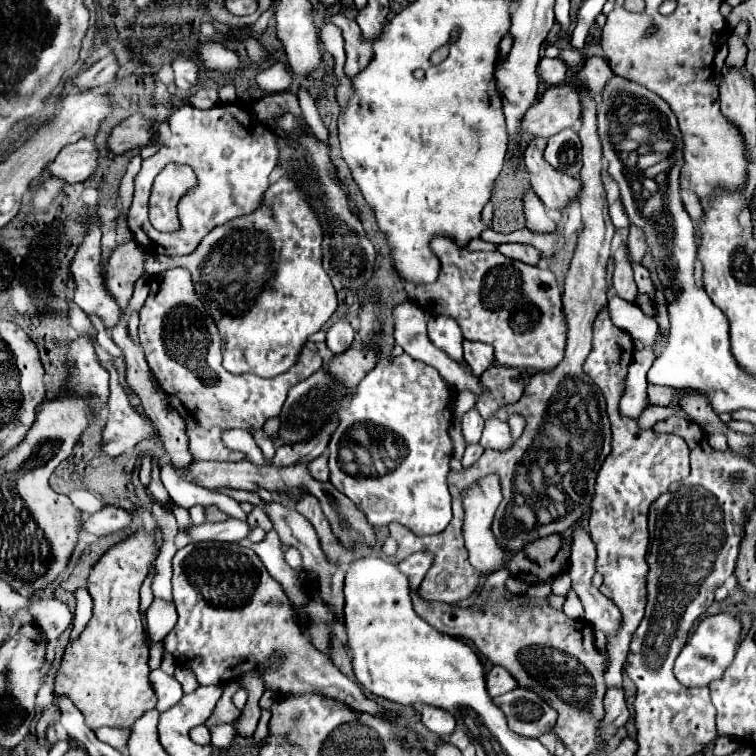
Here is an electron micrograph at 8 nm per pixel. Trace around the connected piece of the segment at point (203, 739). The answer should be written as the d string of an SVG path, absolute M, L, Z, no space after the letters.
M205 725L197 726L190 731L190 738L197 744L207 745L211 743L209 729Z

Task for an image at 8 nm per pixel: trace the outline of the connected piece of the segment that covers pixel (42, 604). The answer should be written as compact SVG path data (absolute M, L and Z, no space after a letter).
M33 598L29 606L29 614L31 614L31 622L37 624L41 636L45 636L49 642L55 642L57 636L71 622L69 608L53 598Z

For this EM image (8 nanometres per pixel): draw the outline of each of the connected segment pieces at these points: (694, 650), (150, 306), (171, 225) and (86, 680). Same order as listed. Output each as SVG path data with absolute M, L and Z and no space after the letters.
M715 614L715 616L703 618L675 660L675 668L673 668L675 678L685 688L709 686L713 680L719 680L735 658L735 652L741 640L741 630L743 630L741 620L731 614Z
M171 268L161 274L151 276L149 288L151 288L151 292L139 312L141 314L141 322L139 322L141 346L145 350L145 358L147 358L147 364L153 372L155 380L159 382L161 390L169 398L169 406L173 410L177 410L179 416L185 420L185 430L187 430L187 438L189 438L189 452L191 452L193 460L227 460L227 462L245 460L243 452L233 452L227 446L223 446L223 440L221 440L223 432L233 430L233 428L241 428L247 432L261 430L265 420L279 416L289 388L303 382L313 372L321 370L321 366L323 366L321 356L317 352L313 352L309 346L303 346L293 368L289 368L287 372L283 372L275 378L267 380L267 378L259 378L255 374L231 374L221 366L223 340L219 336L219 328L213 320L211 310L205 306L201 296L197 296L197 292L195 292L195 286L191 282L191 274L185 268Z
M169 164L167 168L163 168L163 172L155 178L151 200L149 200L149 218L151 218L151 224L155 230L177 232L177 228L181 228L179 218L177 218L177 208L173 206L173 202L177 202L183 196L183 192L187 192L187 188L191 188L191 186L195 186L195 172L189 166Z
M141 526L105 550L91 568L87 590L93 598L93 618L83 634L67 644L63 664L55 678L55 696L71 698L91 730L101 726L133 726L141 714L157 706L157 696L149 682L149 648L139 648L145 630L139 614L139 588L153 570L157 552L157 532Z

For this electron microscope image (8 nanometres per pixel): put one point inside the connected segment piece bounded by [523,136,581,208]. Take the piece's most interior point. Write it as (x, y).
(555, 189)

